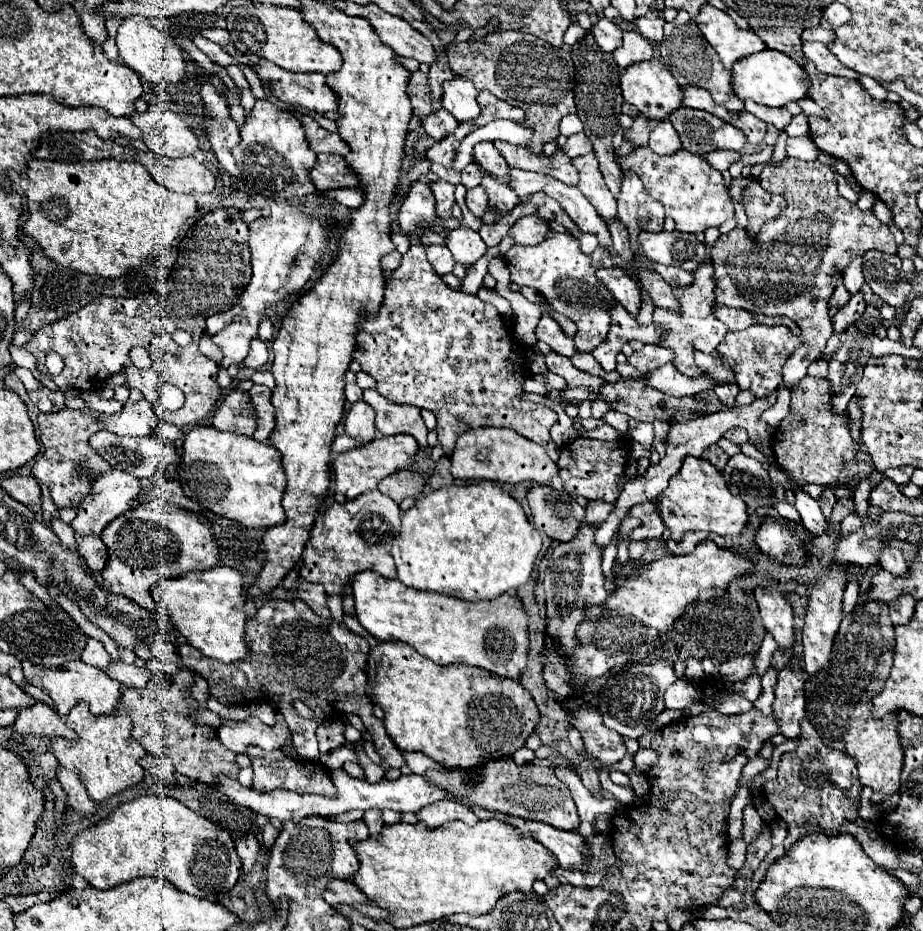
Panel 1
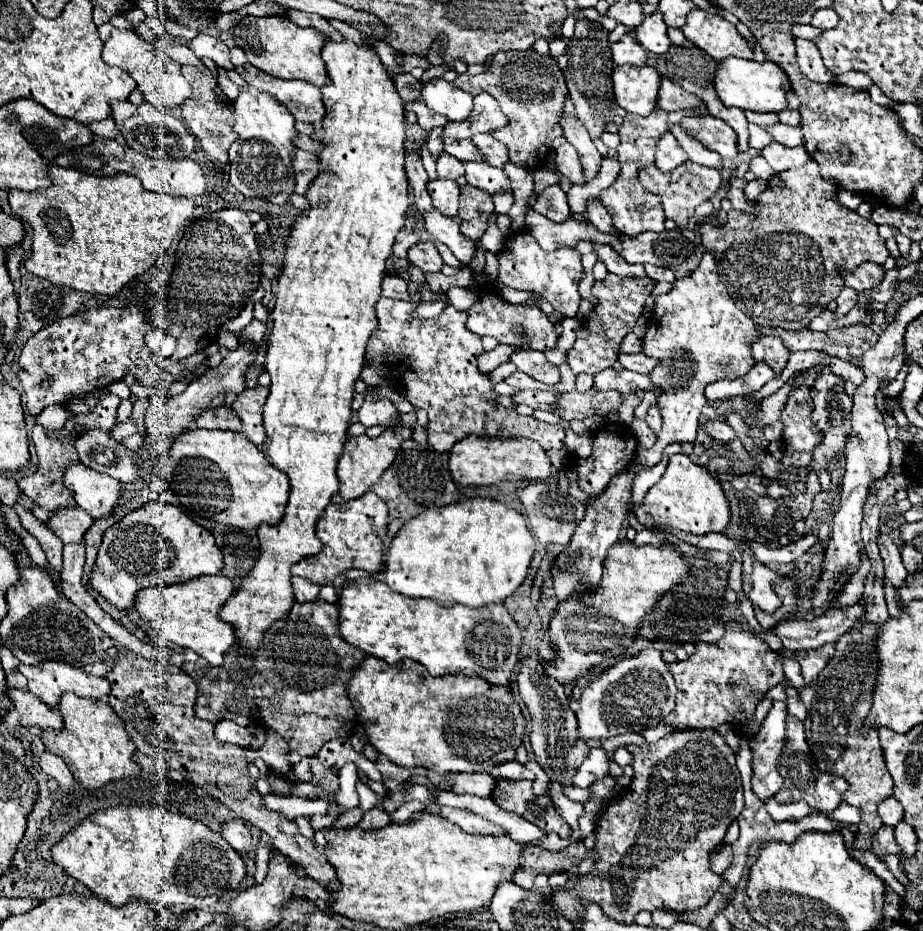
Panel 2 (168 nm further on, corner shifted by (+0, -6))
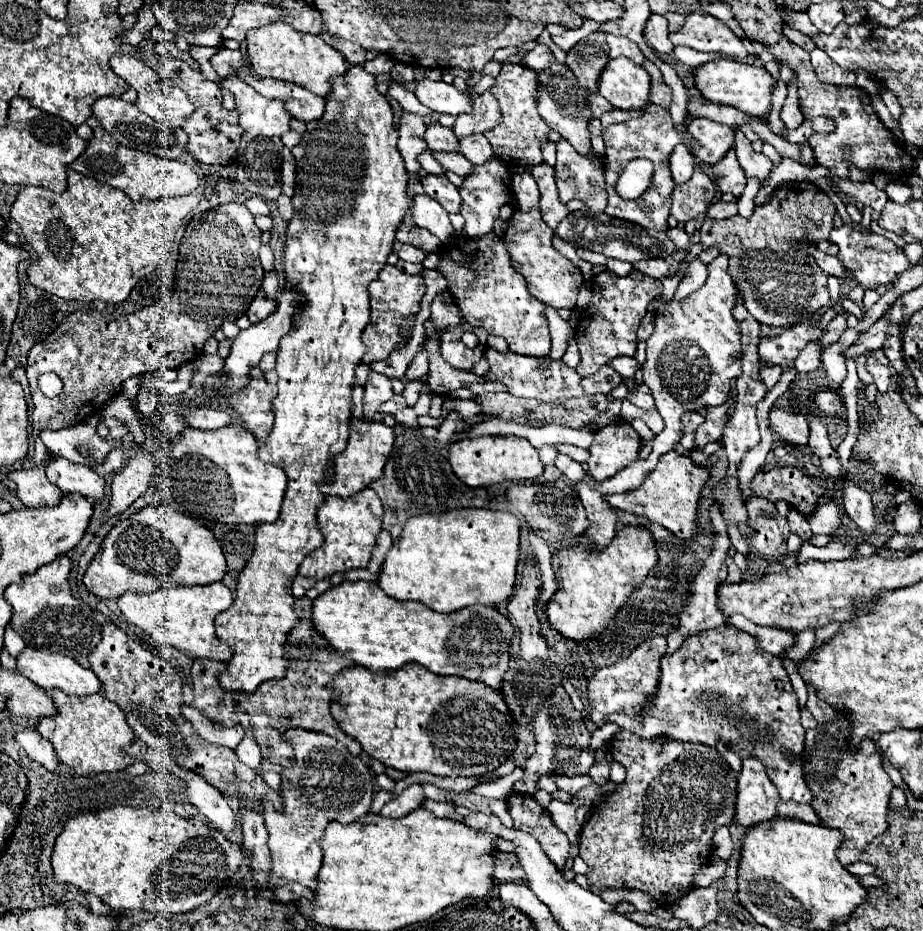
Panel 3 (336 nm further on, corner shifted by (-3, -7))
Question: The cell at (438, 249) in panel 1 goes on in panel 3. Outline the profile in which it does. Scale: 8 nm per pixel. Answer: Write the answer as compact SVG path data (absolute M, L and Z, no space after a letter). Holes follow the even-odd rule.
M400 241L394 243L394 251L398 253L400 259L404 259L404 261L408 261L408 263L422 263L422 261L426 259L426 255L428 255L428 253L424 253L422 249L416 249L416 247L406 245L406 243L400 243Z

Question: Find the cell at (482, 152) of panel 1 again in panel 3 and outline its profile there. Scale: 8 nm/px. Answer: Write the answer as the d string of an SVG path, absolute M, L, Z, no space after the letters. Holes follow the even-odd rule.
M440 123L426 125L424 139L426 139L426 143L428 143L430 149L436 149L436 151L458 151L456 137L454 137L452 129L442 127Z

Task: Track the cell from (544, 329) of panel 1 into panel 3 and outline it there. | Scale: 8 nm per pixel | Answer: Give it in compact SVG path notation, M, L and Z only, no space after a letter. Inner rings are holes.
M494 231L480 239L454 237L438 247L438 255L440 263L436 271L446 277L448 293L472 327L482 327L490 335L504 337L512 353L548 355L550 333L548 319L544 317L546 305L528 291L526 279L512 269L502 237Z

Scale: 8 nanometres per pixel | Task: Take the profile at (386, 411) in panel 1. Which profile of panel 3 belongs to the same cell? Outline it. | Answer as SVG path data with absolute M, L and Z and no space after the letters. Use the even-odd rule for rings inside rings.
M370 371L368 381L364 385L364 417L366 419L376 419L378 415L378 407L392 399L394 391L392 391L392 383L386 375Z

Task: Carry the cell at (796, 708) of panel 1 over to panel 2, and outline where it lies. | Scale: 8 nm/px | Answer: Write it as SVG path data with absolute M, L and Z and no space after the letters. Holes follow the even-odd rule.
M773 702L765 722L751 740L753 748L753 792L765 802L775 796L783 786L783 778L777 770L779 756L785 746L787 730L787 704Z

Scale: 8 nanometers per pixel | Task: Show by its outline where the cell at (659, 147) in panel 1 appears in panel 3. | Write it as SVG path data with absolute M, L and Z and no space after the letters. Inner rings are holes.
M678 145L672 151L672 155L670 155L670 169L672 169L672 177L674 177L674 181L678 185L686 183L692 177L694 165L696 165L696 159L692 157L692 153L688 151L686 145Z

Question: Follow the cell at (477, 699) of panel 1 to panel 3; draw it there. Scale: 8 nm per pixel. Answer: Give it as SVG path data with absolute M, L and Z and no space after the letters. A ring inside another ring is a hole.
M406 663L396 671L378 673L370 673L358 665L340 671L332 681L330 713L340 729L356 739L370 757L404 773L426 771L438 777L484 775L486 771L496 771L516 749L514 719L496 689L460 677L442 677L418 663Z

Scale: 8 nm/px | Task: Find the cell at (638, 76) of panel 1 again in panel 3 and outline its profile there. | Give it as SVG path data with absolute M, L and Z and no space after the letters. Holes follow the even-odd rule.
M616 57L606 63L598 79L598 93L616 109L634 111L648 103L650 75L642 65L626 57Z

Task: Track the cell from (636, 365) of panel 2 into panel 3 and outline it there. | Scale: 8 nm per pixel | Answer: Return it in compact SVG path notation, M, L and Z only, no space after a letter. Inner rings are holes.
M616 357L612 359L612 363L608 363L614 371L620 373L622 379L632 379L634 373L638 371L638 363L634 357Z

